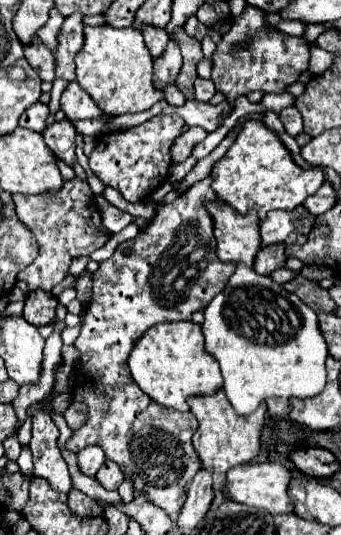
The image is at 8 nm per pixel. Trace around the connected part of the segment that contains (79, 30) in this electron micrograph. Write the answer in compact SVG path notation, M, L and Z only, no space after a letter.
M69 16L57 36L55 48L55 78L67 82L75 80L75 54L83 46L83 22L81 16Z

